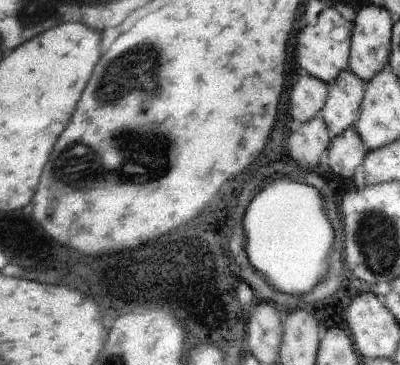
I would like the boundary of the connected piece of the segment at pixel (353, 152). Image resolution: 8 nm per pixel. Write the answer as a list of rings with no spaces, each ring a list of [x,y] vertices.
[[[352,127],[347,128],[341,136],[332,137],[325,155],[333,174],[339,178],[354,178],[367,151],[367,146]]]

